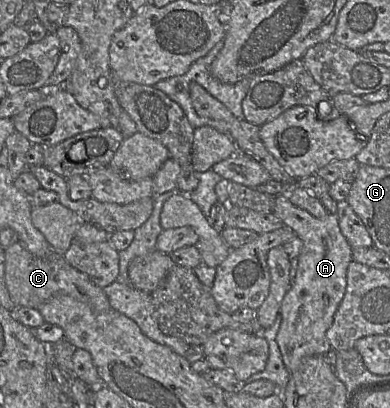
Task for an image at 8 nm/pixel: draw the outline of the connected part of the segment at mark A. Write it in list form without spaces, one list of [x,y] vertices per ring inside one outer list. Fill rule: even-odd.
[[[285,195],[275,196],[272,212],[283,224],[293,230],[302,241],[302,249],[297,258],[297,270],[293,283],[285,294],[281,306],[281,324],[276,335],[282,361],[292,374],[302,360],[309,356],[325,355],[332,350],[326,337],[326,332],[333,323],[334,315],[340,305],[346,290],[346,275],[352,259],[352,248],[342,234],[336,214],[328,214],[325,218],[315,218],[307,211],[295,206]]]

